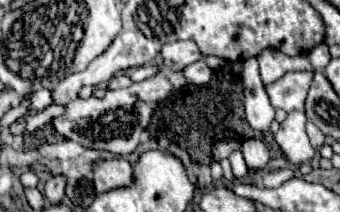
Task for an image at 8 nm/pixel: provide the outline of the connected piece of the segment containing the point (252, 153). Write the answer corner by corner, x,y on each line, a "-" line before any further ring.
252,138
246,140
242,144
242,152
244,152
244,160
250,168
254,168
254,160
270,160
270,152
268,152
268,144
260,138

